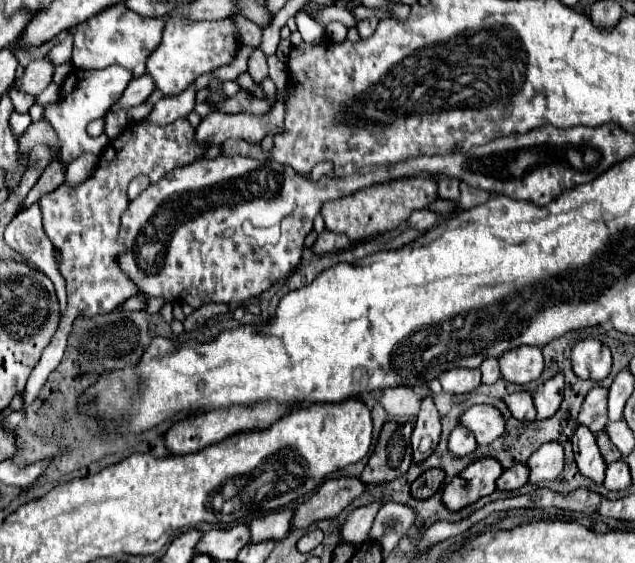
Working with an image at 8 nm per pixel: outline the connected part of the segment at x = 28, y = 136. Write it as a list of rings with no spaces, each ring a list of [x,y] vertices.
[[[35,122],[27,128],[27,132],[19,138],[19,152],[25,156],[33,146],[39,144],[53,146],[53,132],[49,130],[49,126],[45,126],[45,122]]]

